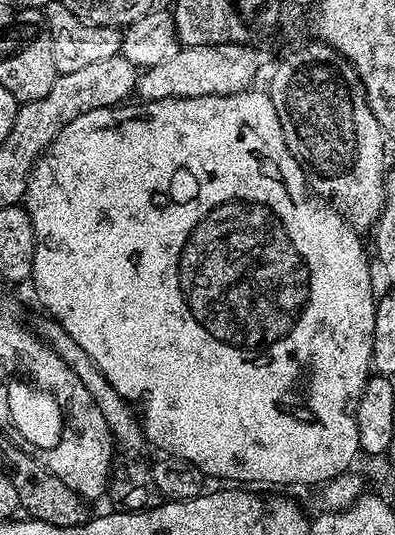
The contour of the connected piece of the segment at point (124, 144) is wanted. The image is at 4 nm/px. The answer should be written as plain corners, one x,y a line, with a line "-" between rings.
251,89
251,90
248,90
248,91
241,91
241,92
240,92
240,93
238,93
238,94
236,94
236,95
209,95
209,96
208,96
208,97
188,97
188,98
187,98
187,99
151,99
151,100
149,100
149,101
138,101
138,102
135,102
135,104
136,104
136,105
135,105
135,107
130,107
130,106
131,106
131,105
119,105
119,106
116,106
116,107
105,107
105,108
104,108
104,109
92,109
92,113
84,113
84,114
83,114
83,115
81,115
81,116
80,116
80,117
76,117
76,121
72,121
72,122
71,122
71,123
69,123
69,124
68,124
68,125
67,125
67,126
66,126
66,127
65,127
65,128
64,128
64,129
63,129
63,130
62,130
62,131
61,131
61,133
60,133
60,134
58,134
58,136
57,136
57,137
56,137
56,141
55,141
55,142
54,142
54,144
52,144
52,146
50,146
50,147
48,147
48,148
46,148
46,151
45,151
45,152
44,152
44,153
43,153
43,154
42,154
42,155
41,155
41,157
39,157
39,158
38,158
38,159
37,159
37,161
35,161
35,162
34,162
34,167
33,167
33,169
32,169
32,170
31,170
31,171
30,171
30,178
29,178
29,179
27,179
27,181
26,181
26,194
25,194
25,196
24,196
24,206
25,206
25,208
26,208
26,210
27,210
27,211
29,211
29,213
30,213
30,220
31,220
31,221
32,221
32,229
33,229
33,230
34,230
34,237
35,237
35,240
36,240
36,246
35,246
35,248
34,248
34,274
33,274
33,276
32,276
32,284
33,284
33,283
34,283
34,291
35,291
35,293
36,293
36,294
38,294
38,299
39,299
39,301
40,301
40,302
42,302
42,303
43,303
43,305
44,305
44,306
46,306
46,311
45,311
45,314
46,314
46,315
47,315
47,316
49,316
49,318
52,318
52,319
54,319
54,320
55,320
55,321
57,321
57,323
58,323
58,324
60,324
60,325
61,325
61,326
62,326
62,327
63,327
63,329
65,329
65,330
66,330
66,331
67,331
67,333
69,333
69,334
70,334
70,336
71,336
71,337
72,337
72,341
76,341
76,345
80,345
80,349
84,349
84,353
88,353
88,357
92,357
92,361
93,361
93,362
94,362
94,363
95,363
95,364
96,364
96,366
98,366
98,367
99,367
99,369
100,369
100,370
102,370
102,372
103,372
103,373
104,373
104,377
105,377
105,378
106,378
106,380
108,380
108,382
109,382
109,383
110,383
110,384
111,384
111,385
112,385
112,389
116,389
116,393
120,393
120,397
121,397
121,398
122,398
122,399
124,399
124,400
126,400
126,402
127,402
127,403
129,403
129,404
131,404
131,405
137,405
137,406
138,406
138,407
139,407
139,408
140,408
140,415
141,415
141,418
142,418
142,419
143,419
143,420
144,420
144,434
145,434
145,437
146,437
146,442
147,442
147,444
149,444
149,446
150,446
150,447
151,447
151,448
152,448
152,447
153,447
153,446
154,446
154,447
159,447
159,449
160,449
160,450
162,450
162,453
165,453
165,454
166,454
166,455
167,455
167,456
170,456
170,457
173,457
173,458
175,458
175,459
183,459
183,460
184,460
184,461
188,461
188,462
189,462
189,463
191,463
191,464
192,464
192,465
196,465
196,466
197,466
197,467
198,467
198,468
200,468
200,469
201,469
201,470
202,470
202,474
203,474
203,476
206,476
206,477
209,477
209,478
210,478
210,475
211,475
211,477
212,477
212,478
214,478
214,479
231,479
231,481
232,481
232,482
234,482
234,483
231,483
231,484
234,484
234,485
258,485
258,484
254,484
254,483
315,483
315,485
321,485
321,484
324,484
324,483
327,483
327,481
328,481
328,480
330,480
330,479
334,479
334,478
335,478
335,477
337,477
337,475
344,475
344,474
347,474
347,472
349,472
349,471
350,471
350,470
351,470
351,468
353,468
353,467
350,467
350,466
352,466
352,465
353,465
353,463
354,463
354,458
356,458
356,457
357,457
357,458
359,458
359,455
360,455
360,448
359,448
359,445
358,445
358,426
357,426
357,425
356,425
356,409
357,409
357,408
358,408
358,402
359,402
359,401
360,401
360,397
361,397
361,396
362,396
362,394
363,394
363,393
364,393
364,385
365,385
365,384
366,384
366,381
367,381
367,379
369,379
369,378
371,378
371,375
372,375
372,364
373,364
373,362
374,362
374,326
375,326
375,325
376,325
376,313
375,313
375,312
374,312
374,304
375,304
375,302
376,302
376,294
375,294
375,295
374,295
374,283
373,283
373,281
372,281
372,280
370,280
370,267
369,267
369,263
370,263
370,259
369,259
369,257
368,257
368,256
366,256
366,247
365,247
365,245
364,245
364,244
362,244
362,239
363,239
363,236
362,236
362,235
361,235
361,234
359,234
359,232
357,232
357,231
355,231
355,230
354,230
354,228
353,228
353,227
351,227
351,226
350,226
350,224
349,224
349,223
347,223
347,222
346,222
346,218
345,218
345,217
343,217
343,215
342,215
342,214
340,214
340,213
339,213
339,211
338,211
338,210
337,210
337,209
335,209
335,208
334,208
334,207
332,207
332,206
329,206
329,205
327,205
327,204
326,204
326,203
325,203
325,202
323,202
323,200
321,200
321,199
319,199
319,198
318,198
318,196
317,196
317,195
315,195
315,194
314,194
314,192
313,192
313,191
311,191
311,190
310,190
310,184
309,184
309,182
308,182
308,180
307,180
307,178
306,178
306,173
305,173
305,171
303,171
303,170
302,170
302,167
301,167
301,166
300,166
300,164
298,164
298,162
297,162
297,161
296,161
296,157
295,157
295,156
294,156
294,154
293,154
293,153
291,153
291,152
290,152
290,150
289,150
289,149
288,149
288,145
287,145
287,144
286,144
286,142
285,142
285,141
284,141
284,129
280,129
280,117
276,117
276,105
272,105
272,101
271,101
271,100
270,100
270,96
269,96
269,94
267,94
267,92
266,92
266,91
265,91
265,90
262,90
262,91
258,91
258,90
259,90
259,89

